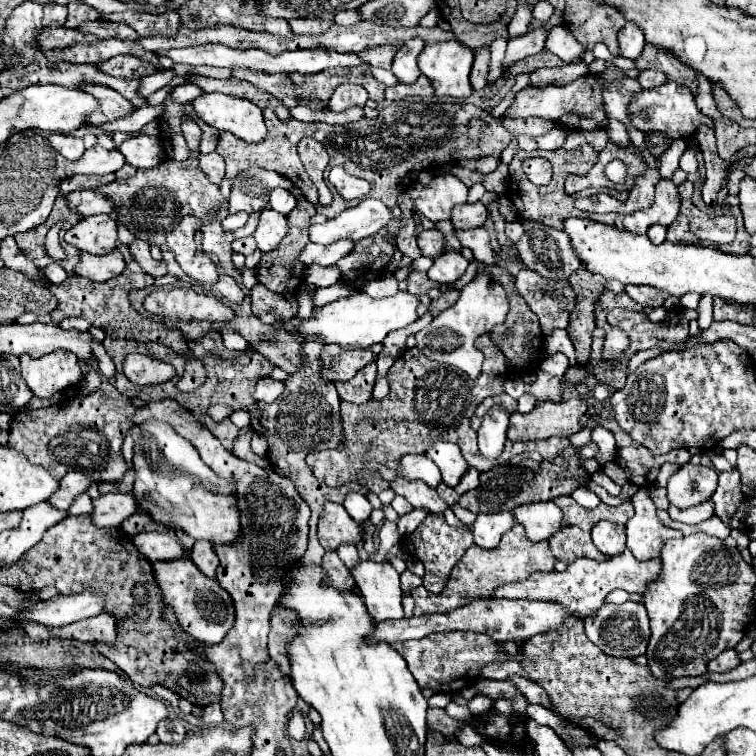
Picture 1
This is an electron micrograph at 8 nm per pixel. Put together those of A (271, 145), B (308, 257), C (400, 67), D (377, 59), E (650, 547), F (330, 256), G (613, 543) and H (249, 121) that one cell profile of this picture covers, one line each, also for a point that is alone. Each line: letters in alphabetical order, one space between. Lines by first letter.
A
B F
C
D
E
G
H

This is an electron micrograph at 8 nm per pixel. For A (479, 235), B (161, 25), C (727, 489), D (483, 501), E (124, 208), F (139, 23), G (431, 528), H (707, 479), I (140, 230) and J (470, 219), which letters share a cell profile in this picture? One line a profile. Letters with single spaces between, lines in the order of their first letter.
A
B F
C
D
E I
G
H
J

